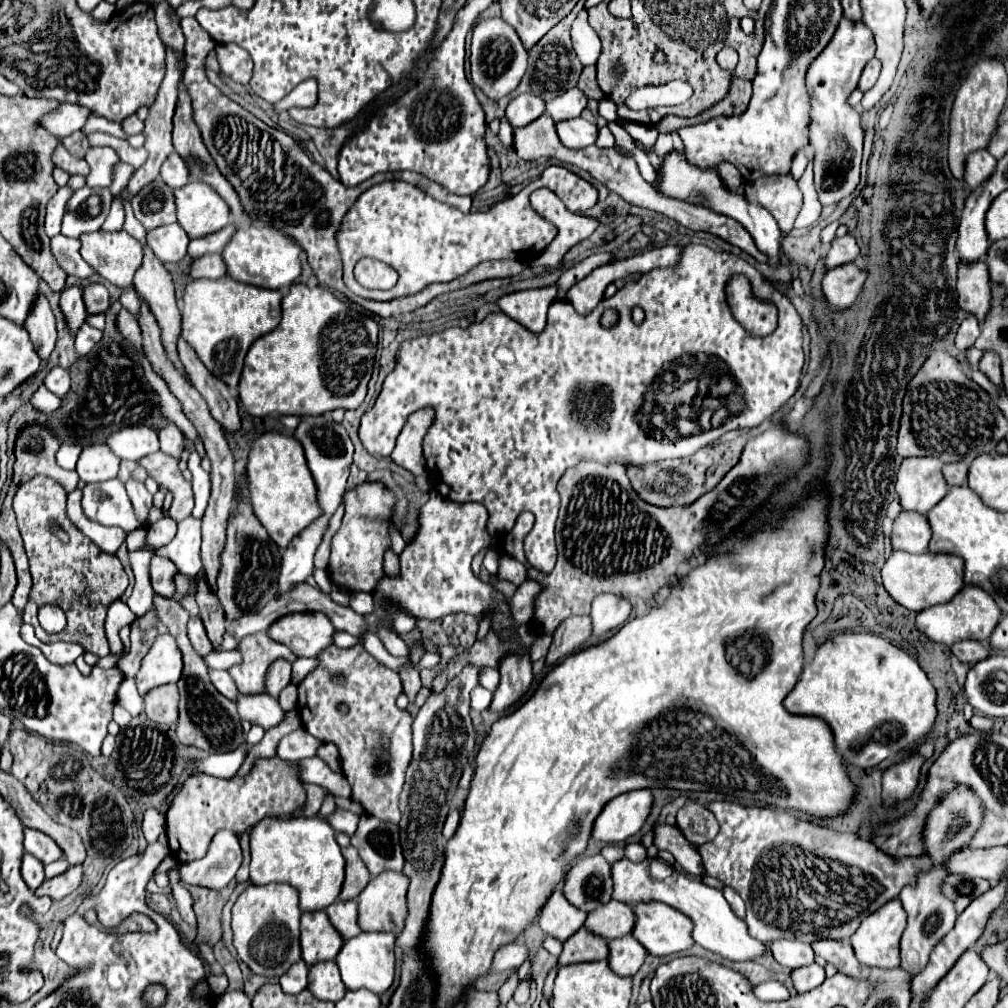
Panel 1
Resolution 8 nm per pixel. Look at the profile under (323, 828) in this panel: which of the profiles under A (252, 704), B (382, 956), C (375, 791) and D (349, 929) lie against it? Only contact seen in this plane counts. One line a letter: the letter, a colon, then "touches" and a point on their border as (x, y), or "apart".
A: apart
B: apart
C: apart
D: touches (330, 905)

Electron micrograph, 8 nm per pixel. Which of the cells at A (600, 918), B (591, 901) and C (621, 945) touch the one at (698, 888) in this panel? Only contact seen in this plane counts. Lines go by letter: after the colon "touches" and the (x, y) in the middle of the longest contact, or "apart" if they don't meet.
A: touches (622, 902)
B: touches (612, 881)
C: apart

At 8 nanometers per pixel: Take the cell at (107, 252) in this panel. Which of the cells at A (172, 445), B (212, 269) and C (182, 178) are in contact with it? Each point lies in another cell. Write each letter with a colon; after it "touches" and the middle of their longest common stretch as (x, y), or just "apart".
A: apart
B: apart
C: apart

